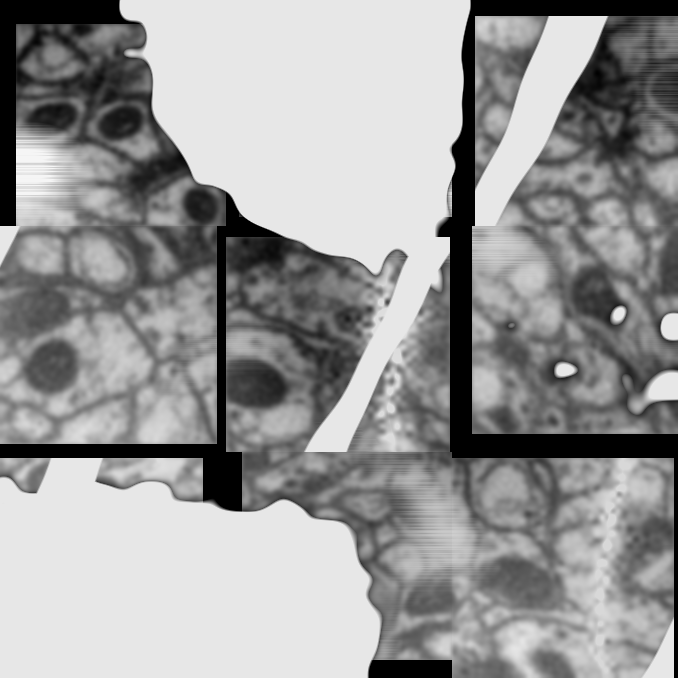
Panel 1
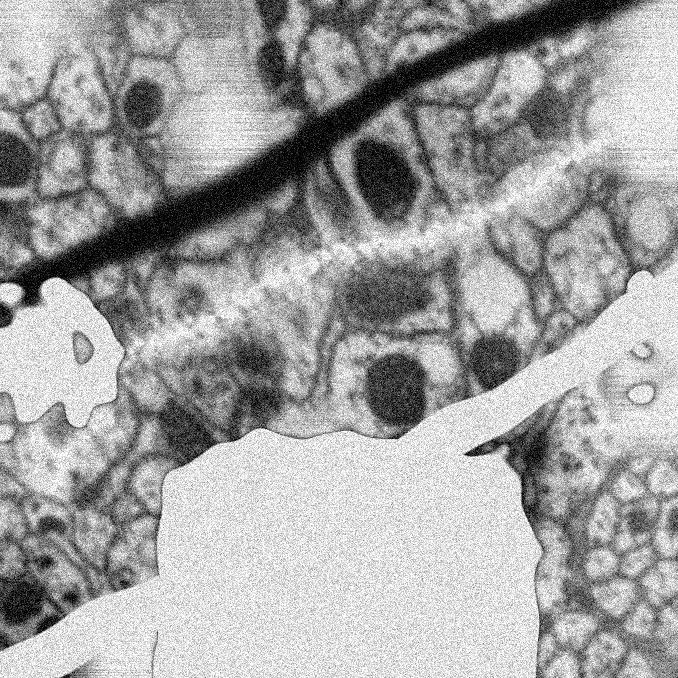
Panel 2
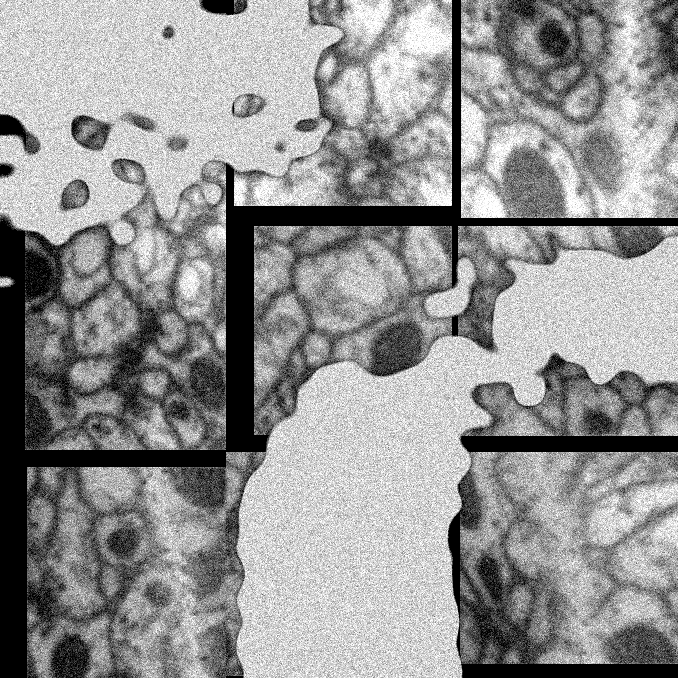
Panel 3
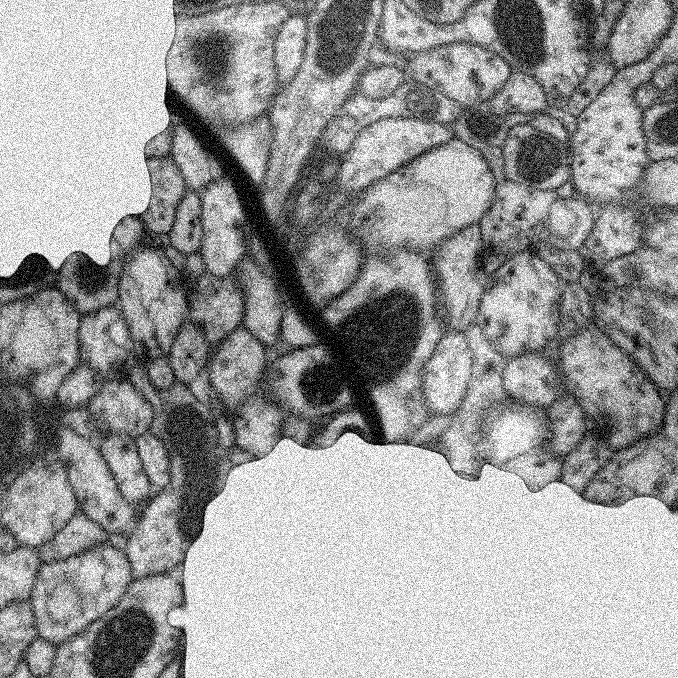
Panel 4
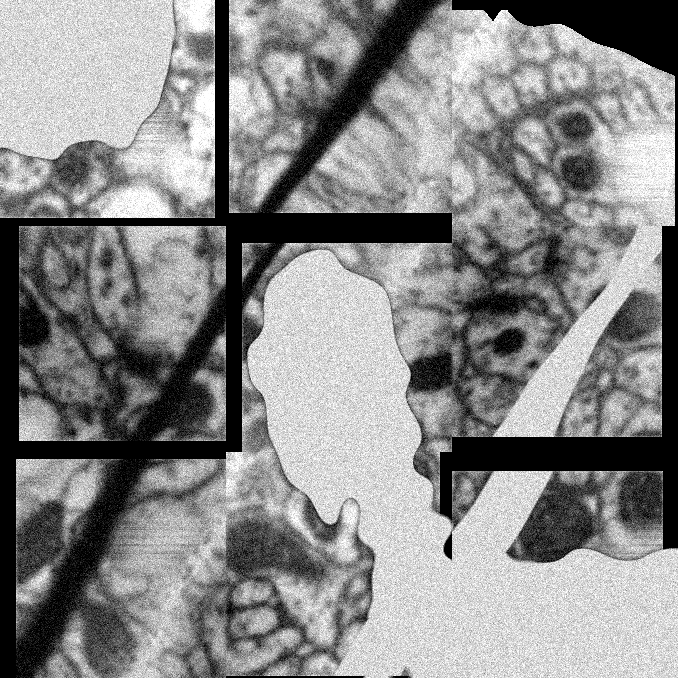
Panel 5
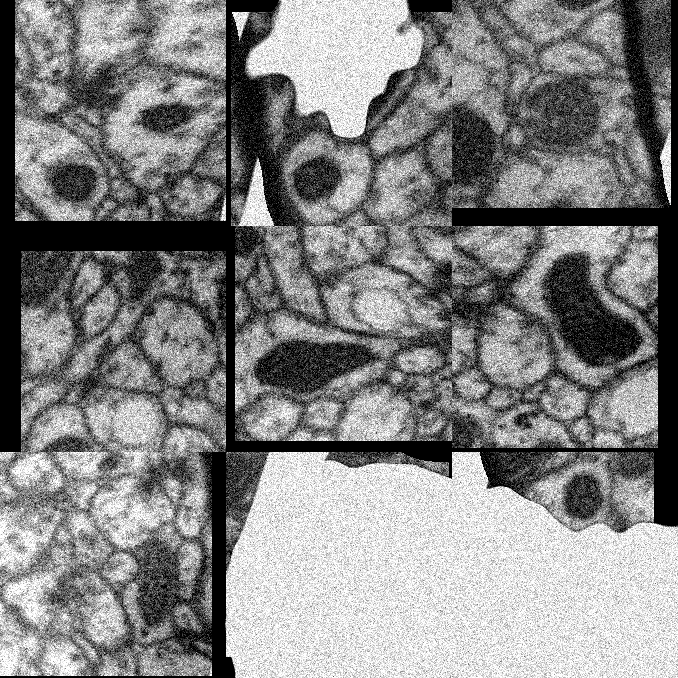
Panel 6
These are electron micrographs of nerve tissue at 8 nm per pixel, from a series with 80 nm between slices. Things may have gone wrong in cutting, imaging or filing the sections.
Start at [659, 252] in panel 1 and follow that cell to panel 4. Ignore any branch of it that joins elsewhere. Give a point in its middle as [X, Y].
[481, 130]

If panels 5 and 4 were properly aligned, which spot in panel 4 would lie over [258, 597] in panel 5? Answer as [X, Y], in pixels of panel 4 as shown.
[153, 471]

